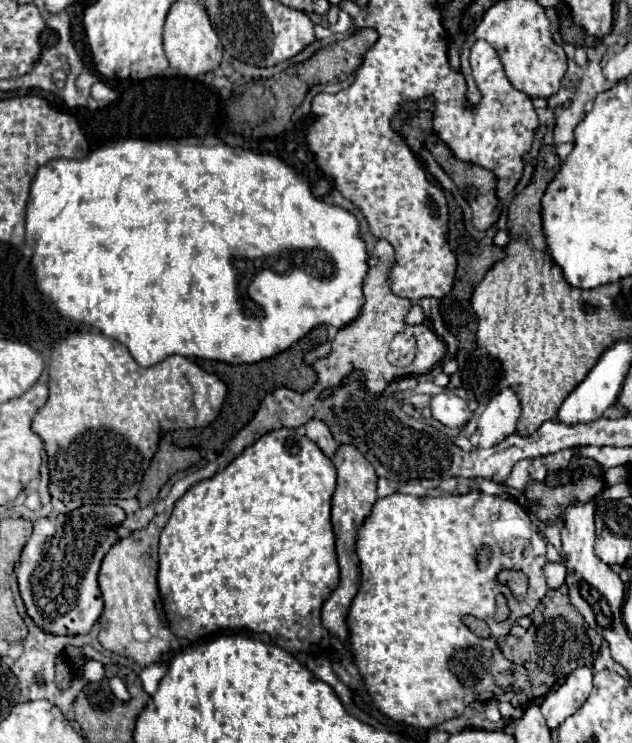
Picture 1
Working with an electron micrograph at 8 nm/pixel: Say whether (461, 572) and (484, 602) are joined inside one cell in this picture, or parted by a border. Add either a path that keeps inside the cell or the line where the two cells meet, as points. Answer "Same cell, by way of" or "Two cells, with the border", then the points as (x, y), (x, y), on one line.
Same cell, by way of (473, 577), (482, 604)

